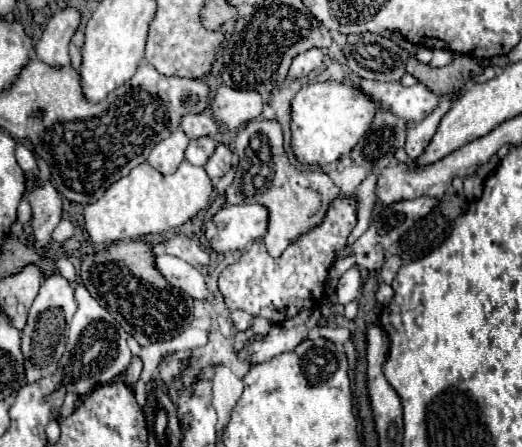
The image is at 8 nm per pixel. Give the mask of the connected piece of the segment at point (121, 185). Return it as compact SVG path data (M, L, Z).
M144 162L134 168L126 178L114 182L98 202L84 208L86 232L90 240L98 246L118 240L136 240L136 236L146 234L164 234L180 228L182 224L190 222L198 212L206 210L210 206L212 192L212 180L200 166L182 162L174 174L164 176Z

